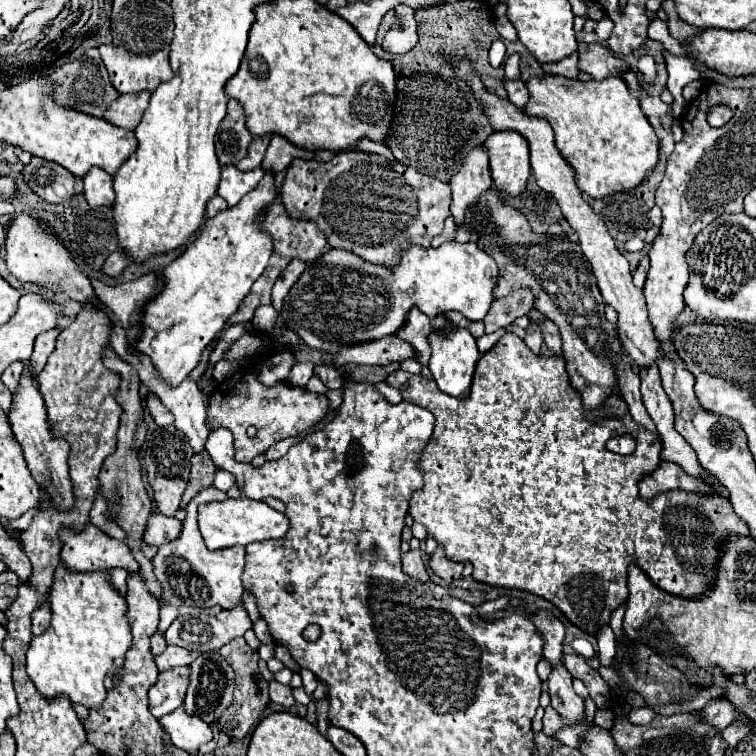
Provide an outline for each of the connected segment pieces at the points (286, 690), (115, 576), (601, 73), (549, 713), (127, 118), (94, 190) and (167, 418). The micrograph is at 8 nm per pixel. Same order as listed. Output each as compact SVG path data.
M275 679L269 681L269 697L271 697L273 703L283 705L285 709L289 709L291 705L295 705L295 699L293 699L293 695L291 695L291 687L281 685L281 683L277 683Z
M113 569L111 571L111 581L117 587L117 591L127 591L127 577L129 577L129 573L125 569Z
M579 43L579 71L587 71L593 79L601 81L607 75L617 75L629 71L627 63L617 59L605 45L601 43Z
M551 705L545 707L545 715L543 715L543 733L545 733L545 735L553 735L553 733L557 733L561 727L563 727L563 723L561 723L559 713L557 713Z
M139 91L139 93L129 93L129 95L119 95L109 107L107 113L103 115L105 121L123 127L123 129L135 129L149 105L149 91Z
M93 167L93 169L85 175L83 183L85 183L85 189L83 189L85 201L87 201L91 207L111 205L111 203L115 201L113 177L107 175L103 169Z
M147 397L147 411L151 413L151 417L155 419L155 423L157 423L159 427L173 423L171 413L167 411L167 407L165 407L157 397Z

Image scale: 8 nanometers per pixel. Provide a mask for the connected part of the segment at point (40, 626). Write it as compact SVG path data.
M43 603L35 613L33 613L33 635L41 635L47 627L49 627L49 621L51 621L51 609L49 609L49 603Z

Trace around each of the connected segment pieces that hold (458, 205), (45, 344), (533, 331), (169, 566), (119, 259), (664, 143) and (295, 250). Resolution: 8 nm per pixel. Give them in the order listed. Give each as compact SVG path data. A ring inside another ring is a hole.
M475 147L463 161L463 167L459 173L451 179L451 191L453 191L453 203L451 203L451 215L457 225L463 223L467 207L479 203L481 195L493 187L491 173L489 173L489 159L483 147Z
M51 329L47 333L41 333L35 339L35 351L33 351L33 357L29 361L29 369L31 369L33 375L39 375L39 371L45 367L45 361L49 359L49 355L55 349L57 335L59 335L59 329Z
M531 323L527 329L527 335L525 335L525 343L529 345L529 349L533 351L533 353L539 353L539 349L541 349L541 343L543 343L543 333L541 333L541 327L537 325L537 323Z
M215 487L203 489L185 509L187 517L183 521L183 531L181 537L161 545L157 557L153 559L153 567L155 567L155 577L159 579L159 583L163 585L163 595L165 595L165 605L161 607L161 621L159 621L159 631L165 633L167 627L171 625L171 621L177 617L177 609L181 605L187 607L201 607L201 609L209 609L209 607L223 607L223 609L233 609L233 605L241 603L241 595L243 595L243 585L241 585L241 573L246 563L246 549L243 546L227 547L227 549L219 549L219 551L209 551L203 543L203 537L197 529L195 523L195 511L201 503L207 501L223 501L227 499L227 493Z
M115 251L113 255L109 255L109 257L105 259L101 271L103 271L105 275L109 275L109 277L117 277L117 275L127 267L127 265L129 265L127 257L123 257L121 251Z
M655 119L651 125L653 125L653 129L655 129L655 133L657 133L659 141L661 141L661 149L659 149L659 163L657 163L657 167L661 167L661 171L663 171L663 169L665 169L665 165L667 165L667 157L669 157L669 153L673 151L675 141L673 141L673 135L661 127L659 119Z
M277 199L275 203L271 203L271 207L267 209L265 221L263 221L263 229L271 233L273 243L275 243L275 251L273 251L273 257L271 257L265 273L255 281L255 285L251 287L251 293L243 299L243 303L237 309L237 313L229 317L231 325L235 325L235 323L249 323L253 319L253 313L255 313L255 309L259 305L269 305L271 303L271 287L277 281L277 277L281 275L281 271L289 265L291 259L315 261L323 253L323 249L327 245L327 241L325 241L323 233L319 231L319 227L313 221L303 221L303 219L289 217L287 211L285 211L285 207L283 207L283 203L281 203L281 199Z

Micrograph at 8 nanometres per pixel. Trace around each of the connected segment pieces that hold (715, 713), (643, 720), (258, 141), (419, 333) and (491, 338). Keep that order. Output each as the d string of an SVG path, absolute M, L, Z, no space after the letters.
M719 699L719 701L709 701L703 711L697 711L699 717L705 717L707 723L711 723L715 729L723 731L735 721L735 713L743 713L735 705L729 703L729 699Z
M647 707L633 709L633 711L627 715L627 719L629 719L631 723L637 723L637 725L647 725L653 717L655 717L655 713L653 713L651 709L647 709Z
M271 135L253 137L253 141L251 141L251 145L249 145L249 151L247 151L247 157L241 159L241 161L237 163L237 167L239 167L241 171L251 171L251 169L259 167L261 161L263 161L263 157L265 157L265 149L267 149L269 141L271 141Z
M413 307L409 311L409 317L407 317L407 323L403 329L397 331L397 337L401 337L403 341L411 343L417 351L417 359L423 367L427 367L427 361L429 361L429 341L427 337L433 333L433 331L441 331L447 327L447 319L445 315L439 315L433 325L431 325L431 319L427 315L423 315L417 307Z
M501 328L499 331L491 333L491 335L483 335L483 337L479 339L479 353L487 353L487 351L499 341L499 337L502 337L503 333L505 333L505 328Z

